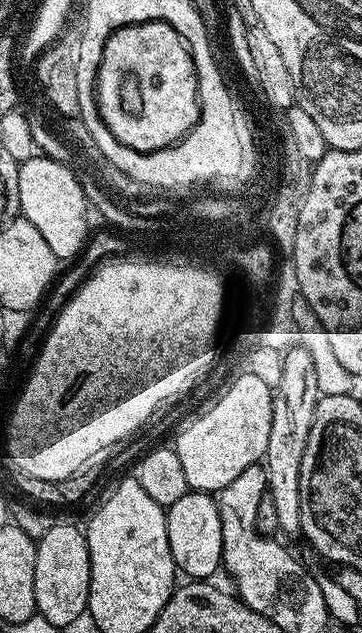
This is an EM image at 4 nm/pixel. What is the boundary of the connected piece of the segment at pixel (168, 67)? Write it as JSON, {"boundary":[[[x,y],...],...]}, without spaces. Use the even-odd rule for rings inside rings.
{"boundary":[[[147,21],[123,25],[115,29],[105,42],[96,78],[96,97],[102,102],[120,102],[125,93],[134,91],[132,97],[136,102],[155,102],[155,126],[151,126],[151,151],[168,149],[180,143],[199,118],[197,98],[199,90],[201,91],[201,83],[192,73],[192,65],[186,43],[167,22]]]}

